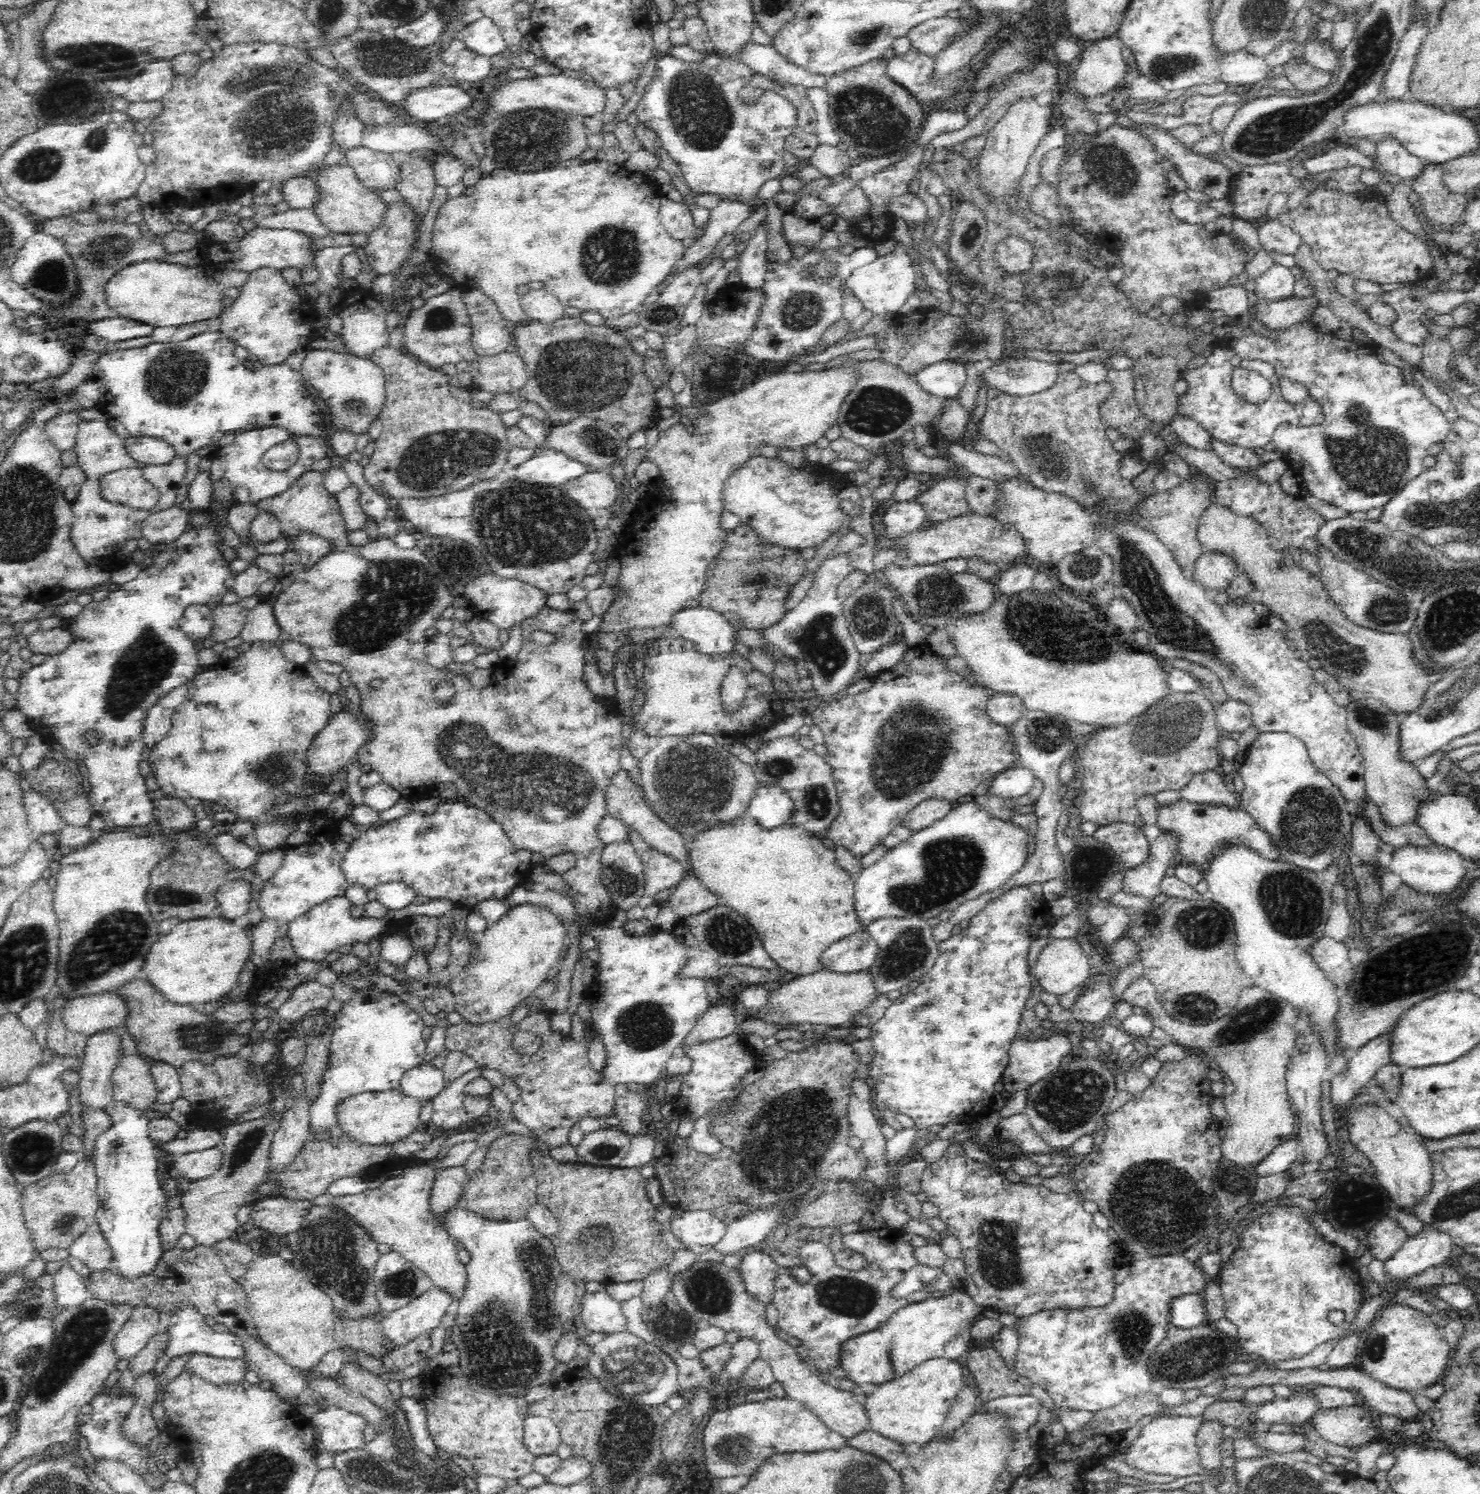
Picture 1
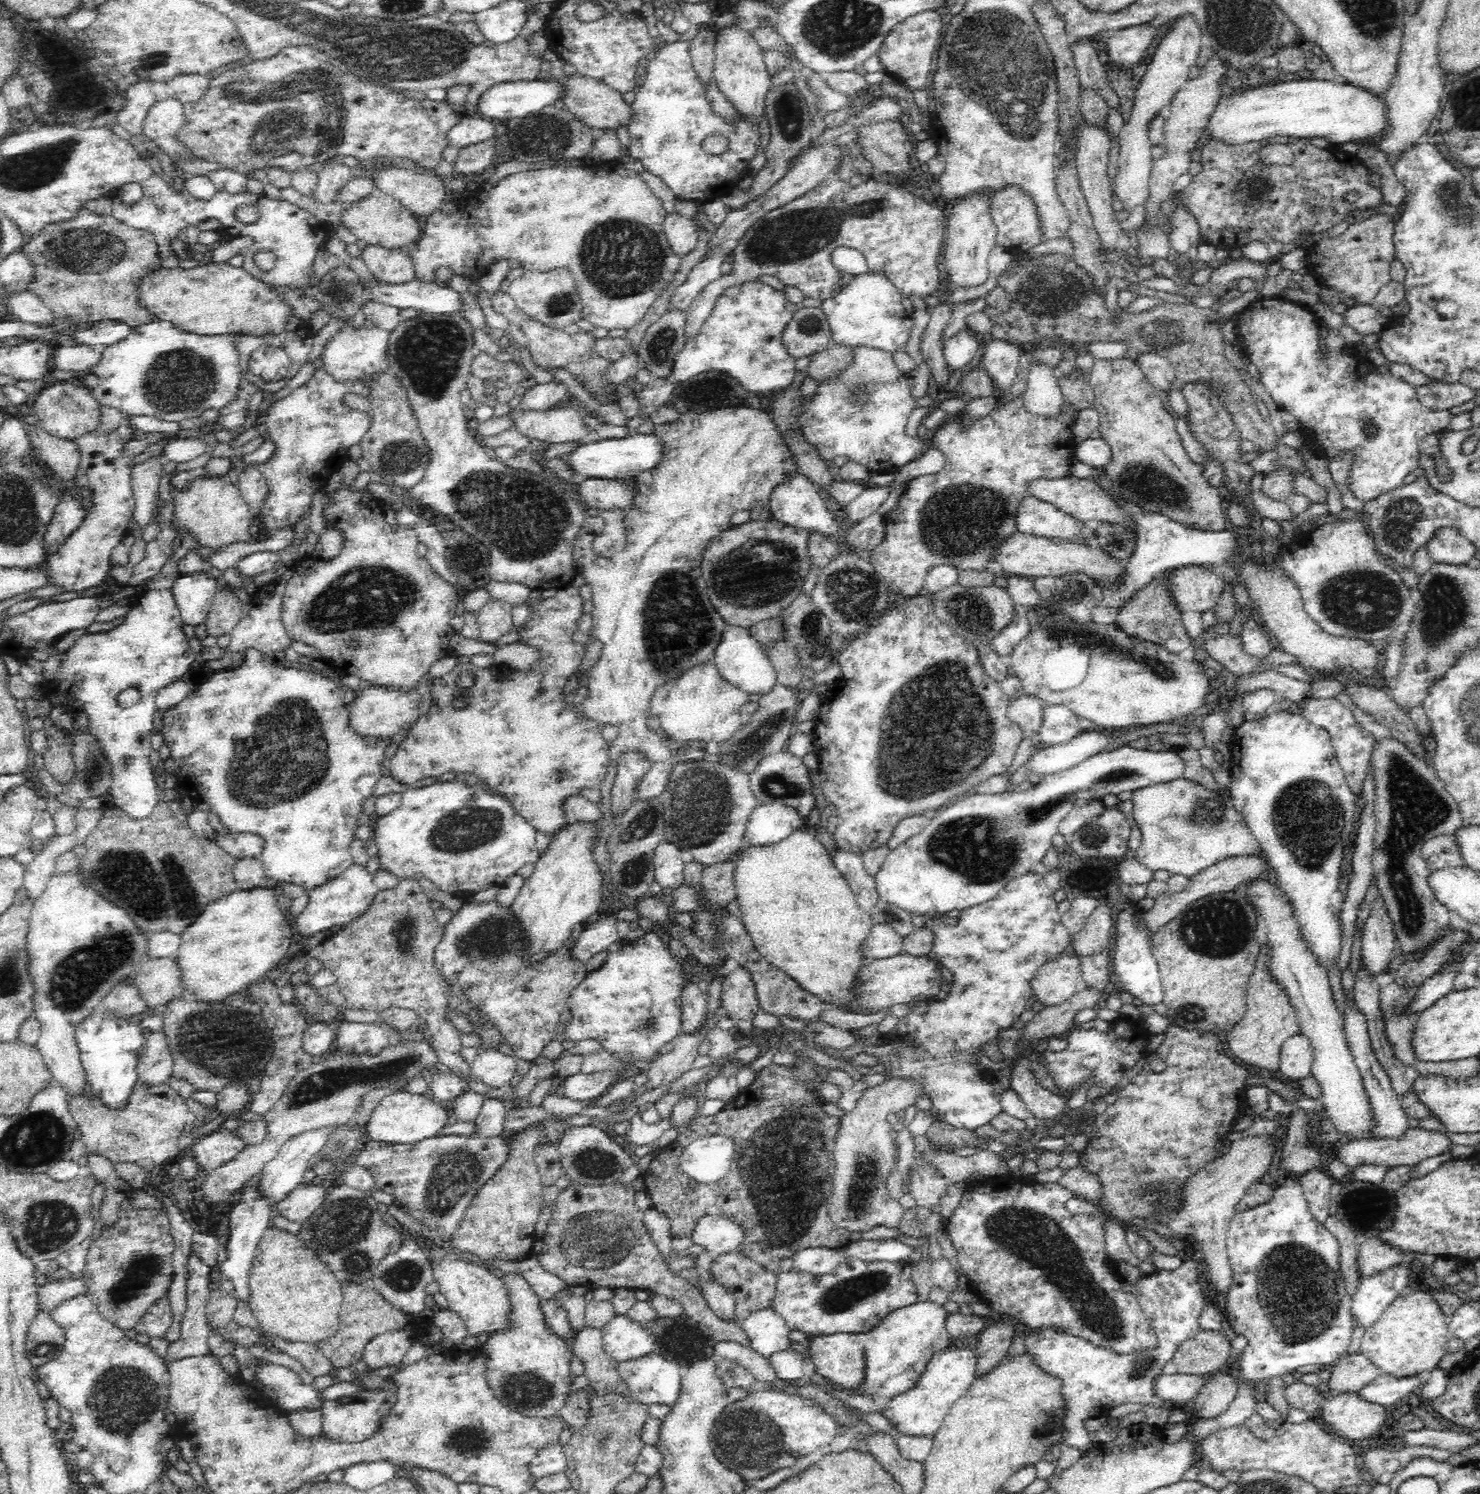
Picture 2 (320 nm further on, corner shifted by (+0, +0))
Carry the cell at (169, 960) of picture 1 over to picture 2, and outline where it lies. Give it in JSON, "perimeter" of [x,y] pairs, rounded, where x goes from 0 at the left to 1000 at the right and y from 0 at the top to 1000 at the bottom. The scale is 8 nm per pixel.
{"perimeter":[[[175,574],[161,575],[158,580],[157,587],[160,593],[160,596],[149,601],[149,602],[142,604],[139,606],[139,608],[122,624],[121,635],[118,637],[117,642],[118,643],[118,645],[121,647],[121,651],[122,651],[122,661],[124,661],[123,668],[124,668],[126,671],[149,671],[155,667],[159,667],[160,664],[166,663],[166,661],[170,657],[177,655],[181,649],[186,649],[186,647],[191,644],[192,640],[193,640],[193,636],[195,636],[197,627],[197,624],[196,622],[197,614],[188,607],[187,600],[189,597],[187,594],[184,592],[181,592],[180,590],[177,576]]]}

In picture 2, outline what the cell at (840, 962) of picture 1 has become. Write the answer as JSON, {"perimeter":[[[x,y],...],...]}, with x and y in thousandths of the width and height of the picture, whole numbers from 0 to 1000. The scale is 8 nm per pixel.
{"perimeter":[[[591,618],[584,631],[581,633],[580,639],[583,644],[591,644],[608,639],[611,628],[607,627],[599,618]]]}

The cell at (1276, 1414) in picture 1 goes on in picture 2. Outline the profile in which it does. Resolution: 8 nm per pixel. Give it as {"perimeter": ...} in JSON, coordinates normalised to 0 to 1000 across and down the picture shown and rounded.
{"perimeter":[[[909,906],[899,915],[897,932],[899,934],[917,932],[932,921],[932,916],[921,906]]]}

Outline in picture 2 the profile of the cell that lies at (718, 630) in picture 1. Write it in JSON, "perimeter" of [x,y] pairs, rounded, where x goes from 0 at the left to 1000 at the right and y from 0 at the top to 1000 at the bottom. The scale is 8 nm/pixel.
{"perimeter":[[[501,420],[489,421],[486,424],[486,429],[482,433],[482,444],[489,455],[505,465],[517,465],[525,458],[524,449],[522,448],[515,432],[505,421]]]}

